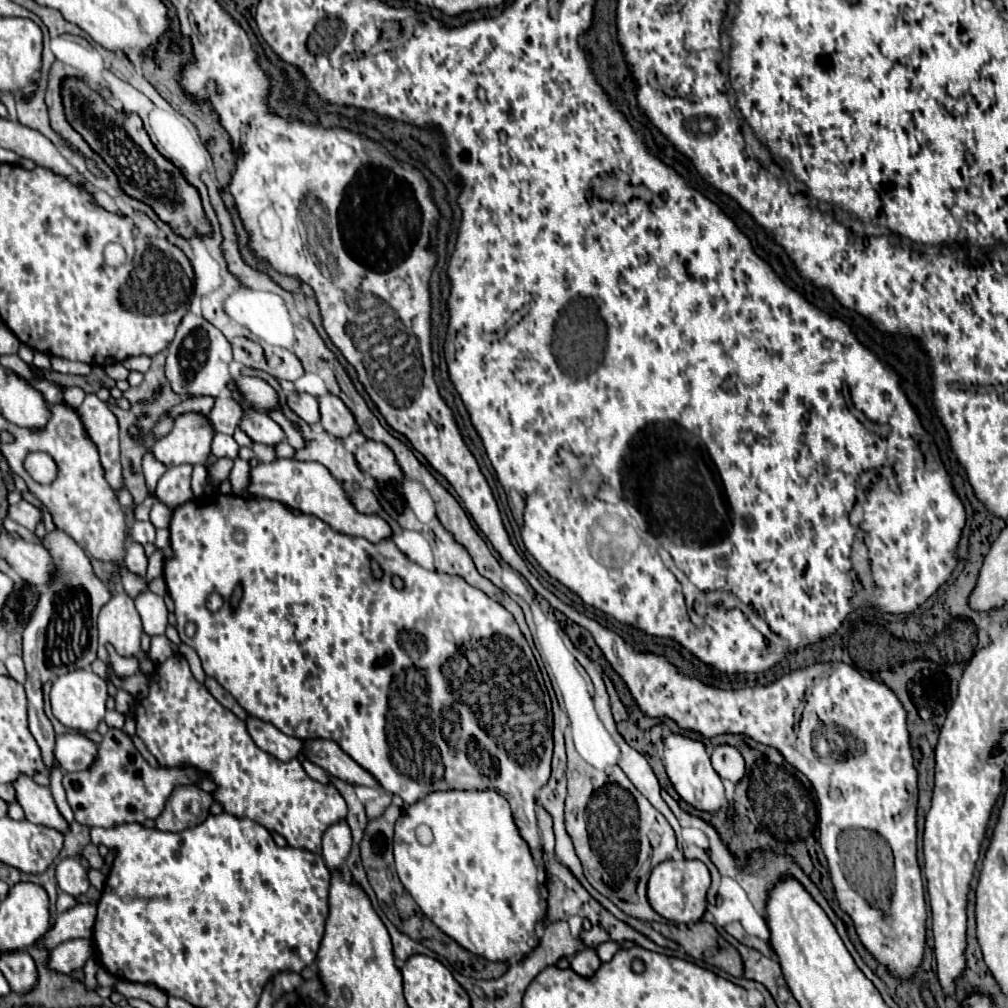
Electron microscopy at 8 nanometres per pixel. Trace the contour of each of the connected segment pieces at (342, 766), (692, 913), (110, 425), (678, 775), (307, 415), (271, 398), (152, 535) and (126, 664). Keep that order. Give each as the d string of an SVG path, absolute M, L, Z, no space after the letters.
M306 739L302 753L306 755L308 761L312 761L314 765L320 765L324 771L328 771L330 775L352 783L352 785L370 785L370 787L378 787L376 779L364 771L358 763L354 763L354 759L350 759L334 741L330 739Z
M666 859L660 865L656 865L648 879L648 901L652 909L662 915L668 921L676 923L694 923L700 921L700 917L706 911L706 891L710 887L710 873L708 867L702 861L674 861Z
M94 393L86 395L84 403L80 405L78 409L84 425L86 425L86 431L88 435L92 437L92 441L100 447L100 461L102 461L102 467L106 471L106 481L114 487L114 489L122 489L124 483L122 483L122 473L118 471L118 465L120 465L120 443L118 443L118 421L116 421L116 415L108 409L108 405L104 401L100 401Z
M668 733L664 737L664 761L666 761L664 767L666 767L668 779L672 781L676 793L682 797L682 801L692 805L694 809L700 809L700 811L706 811L712 815L718 815L728 807L724 783L718 777L718 773L712 769L710 757L700 741L686 739L676 733Z
M290 393L286 397L286 405L306 423L318 423L320 415L318 415L318 399L308 395L308 393Z
M238 377L236 379L238 389L244 393L246 397L246 405L258 409L258 411L268 411L268 409L276 409L278 407L278 397L274 393L274 389L264 383L262 379L256 377Z
M136 521L130 527L130 539L134 543L140 543L140 545L154 543L156 541L156 529L150 521Z
M110 643L106 644L106 649L111 666L119 678L131 676L139 670L139 661L136 657L125 658L120 656Z

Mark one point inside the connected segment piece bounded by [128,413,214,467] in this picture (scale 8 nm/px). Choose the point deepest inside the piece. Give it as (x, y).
(189, 442)

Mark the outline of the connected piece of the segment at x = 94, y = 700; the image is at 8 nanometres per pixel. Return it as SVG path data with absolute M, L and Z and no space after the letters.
M76 669L70 671L62 677L58 677L52 683L52 691L50 691L50 703L52 703L52 713L54 717L80 733L86 731L94 731L98 727L98 723L104 719L106 713L106 699L108 699L108 691L106 691L106 681L100 679L96 673L92 671L84 671L84 669Z

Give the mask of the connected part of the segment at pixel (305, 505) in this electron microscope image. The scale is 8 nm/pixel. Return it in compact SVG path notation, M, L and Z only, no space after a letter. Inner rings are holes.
M276 459L272 463L258 463L256 467L250 469L250 477L248 477L248 487L246 491L256 497L256 499L272 499L272 501L280 501L300 513L306 515L314 515L318 519L322 519L324 523L328 523L334 531L344 533L344 535L352 535L352 537L366 537L372 543L378 543L380 539L390 537L390 525L380 519L378 515L364 515L358 513L350 499L346 497L346 491L342 489L340 481L336 481L330 471L326 467L322 467L320 463L312 463L312 461L296 461L296 459Z

